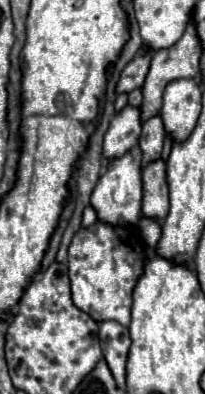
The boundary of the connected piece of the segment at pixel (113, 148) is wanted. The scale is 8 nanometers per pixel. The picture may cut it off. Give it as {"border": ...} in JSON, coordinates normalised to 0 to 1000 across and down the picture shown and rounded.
{"border":[[[615,266],[537,307],[507,348],[507,398],[585,398],[683,358],[683,277]]]}

